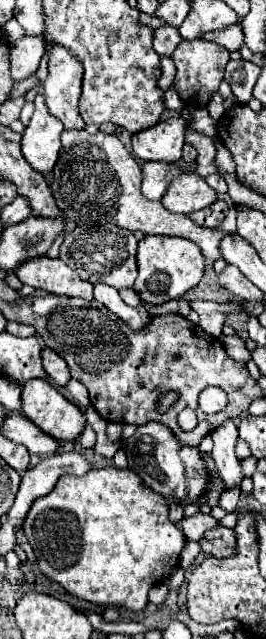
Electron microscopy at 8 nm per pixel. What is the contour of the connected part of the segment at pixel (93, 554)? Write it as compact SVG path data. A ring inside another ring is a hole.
M104 467L82 477L64 475L52 493L34 501L24 521L24 533L38 557L38 569L62 585L70 595L96 605L124 605L142 611L148 605L148 589L164 581L166 573L180 563L184 533L168 519L168 501L152 493L132 469Z

